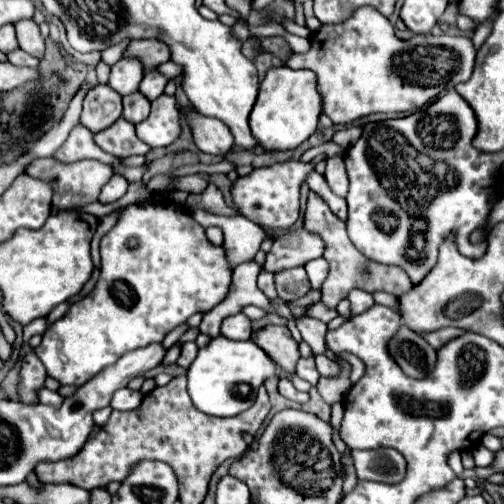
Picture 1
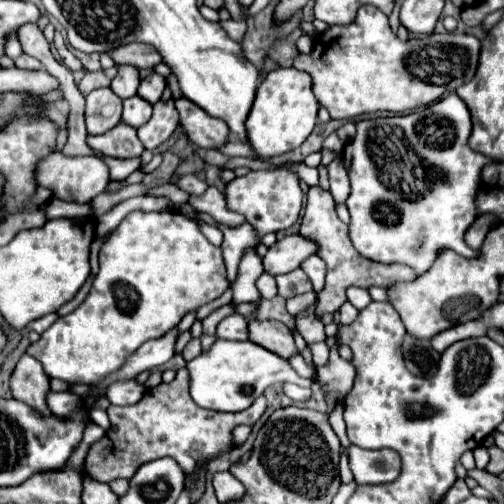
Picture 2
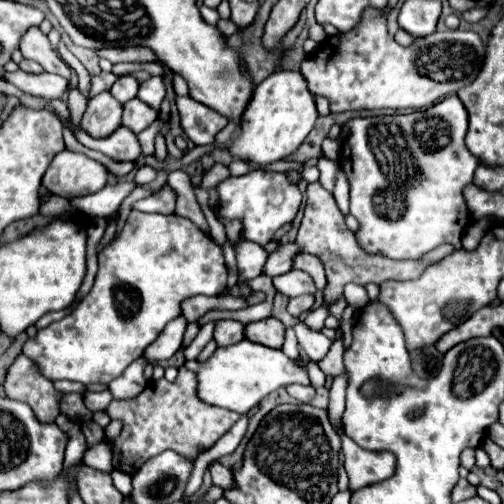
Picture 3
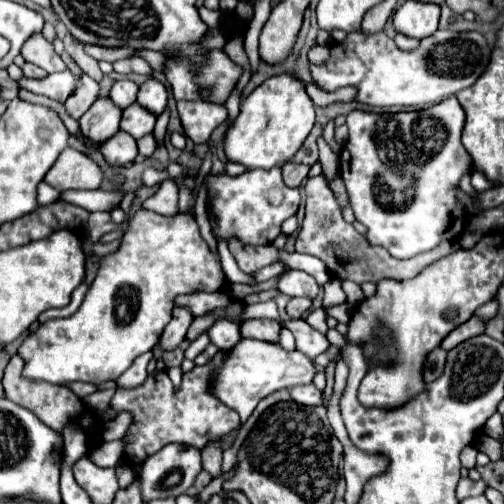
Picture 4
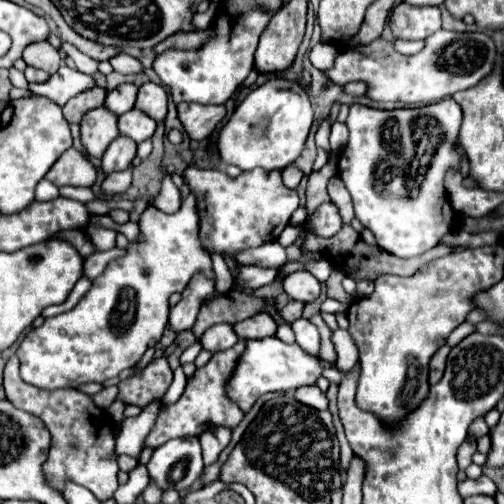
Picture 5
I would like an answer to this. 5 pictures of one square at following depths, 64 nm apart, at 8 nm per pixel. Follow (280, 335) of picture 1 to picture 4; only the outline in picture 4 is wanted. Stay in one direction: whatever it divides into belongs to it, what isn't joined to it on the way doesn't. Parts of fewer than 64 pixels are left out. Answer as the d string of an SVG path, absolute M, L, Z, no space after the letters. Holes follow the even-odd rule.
M246 320L240 326L242 338L254 338L254 340L266 340L266 342L278 342L282 326L276 320Z

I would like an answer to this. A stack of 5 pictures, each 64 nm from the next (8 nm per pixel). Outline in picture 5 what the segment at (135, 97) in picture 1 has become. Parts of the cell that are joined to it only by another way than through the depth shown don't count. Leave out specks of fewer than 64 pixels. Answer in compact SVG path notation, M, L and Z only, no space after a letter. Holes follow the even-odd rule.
M132 108L120 116L118 130L120 130L120 134L132 138L134 142L142 142L142 140L152 138L152 134L156 130L156 120L152 120L148 114Z

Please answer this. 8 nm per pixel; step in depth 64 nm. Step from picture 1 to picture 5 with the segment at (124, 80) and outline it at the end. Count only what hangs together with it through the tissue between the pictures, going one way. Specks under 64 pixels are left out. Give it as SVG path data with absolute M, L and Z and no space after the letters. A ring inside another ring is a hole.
M120 84L112 92L108 92L104 104L108 104L108 108L120 116L134 106L136 94L138 94L138 88L134 84Z

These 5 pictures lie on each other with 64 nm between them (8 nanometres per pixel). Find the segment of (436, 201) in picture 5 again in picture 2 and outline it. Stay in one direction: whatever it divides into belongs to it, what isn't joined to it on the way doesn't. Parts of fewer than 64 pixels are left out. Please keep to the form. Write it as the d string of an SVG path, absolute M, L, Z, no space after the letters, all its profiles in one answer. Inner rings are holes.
M456 92L446 94L438 102L412 112L408 116L374 118L356 124L356 138L344 148L344 164L350 176L352 192L346 200L350 210L348 234L354 248L374 262L398 262L412 268L412 260L436 260L440 248L454 248L466 258L474 258L480 250L472 250L464 242L464 232L478 218L476 194L482 190L482 168L494 160L474 152L468 146L472 134L470 110Z

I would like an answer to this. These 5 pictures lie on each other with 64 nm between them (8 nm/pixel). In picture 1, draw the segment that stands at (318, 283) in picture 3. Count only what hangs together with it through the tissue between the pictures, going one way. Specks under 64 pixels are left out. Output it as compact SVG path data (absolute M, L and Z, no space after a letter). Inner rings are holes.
M320 257L306 263L304 268L307 272L311 287L320 290L322 282L328 276L328 262L323 257Z

